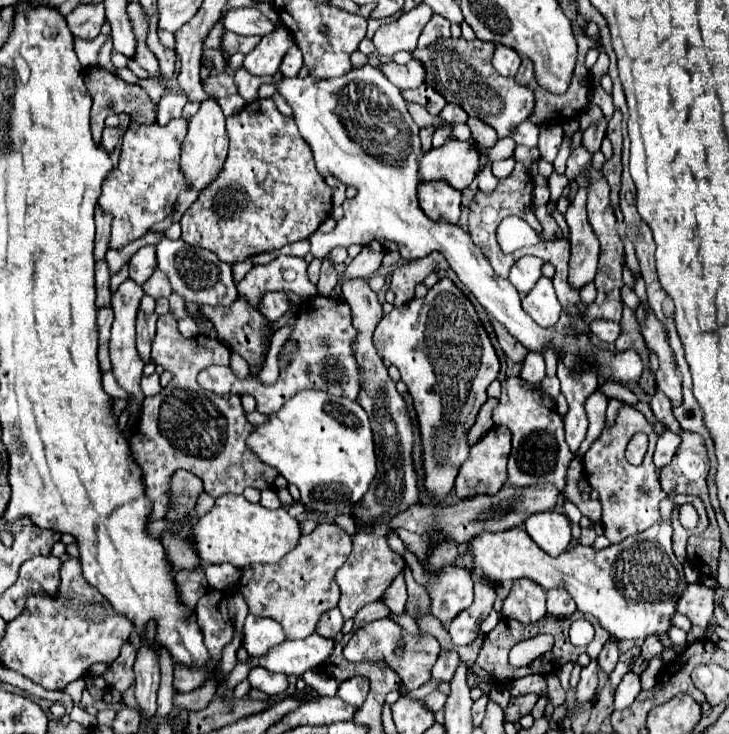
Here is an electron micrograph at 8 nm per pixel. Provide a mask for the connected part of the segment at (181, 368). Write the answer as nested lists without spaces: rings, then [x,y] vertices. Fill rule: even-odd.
[[[167,314],[157,322],[157,336],[151,344],[151,358],[155,364],[173,372],[173,380],[161,394],[143,400],[141,422],[131,436],[131,450],[143,470],[145,494],[153,504],[149,520],[163,520],[167,508],[169,476],[177,468],[185,468],[201,476],[205,492],[213,498],[223,494],[243,494],[247,486],[271,488],[277,470],[261,462],[257,454],[247,446],[247,438],[253,434],[253,424],[247,420],[241,406],[241,396],[217,396],[203,390],[197,382],[197,374],[213,364],[231,364],[231,350],[209,336],[183,338],[177,320]]]

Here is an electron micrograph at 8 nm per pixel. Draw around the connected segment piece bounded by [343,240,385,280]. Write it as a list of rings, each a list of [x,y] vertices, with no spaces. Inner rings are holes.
[[[373,240],[369,244],[363,246],[363,250],[359,252],[359,256],[355,256],[351,260],[351,264],[345,268],[345,274],[343,274],[343,280],[345,278],[371,278],[381,262],[383,262],[383,256],[385,256],[385,248],[379,240]]]

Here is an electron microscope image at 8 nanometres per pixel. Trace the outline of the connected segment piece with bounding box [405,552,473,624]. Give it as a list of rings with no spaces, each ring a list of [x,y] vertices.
[[[407,552],[405,560],[413,572],[413,578],[423,584],[431,596],[429,612],[437,616],[443,624],[453,620],[473,602],[473,576],[467,568],[443,568],[437,576],[429,576],[421,570],[421,564],[415,554]]]

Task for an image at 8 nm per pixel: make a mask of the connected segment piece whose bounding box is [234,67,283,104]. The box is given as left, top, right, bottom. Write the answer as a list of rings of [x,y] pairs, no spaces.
[[[243,67],[235,72],[234,82],[238,94],[249,104],[258,99],[258,94],[256,93],[263,83],[275,84],[282,77],[283,75],[280,71],[277,71],[273,76],[253,76]]]

